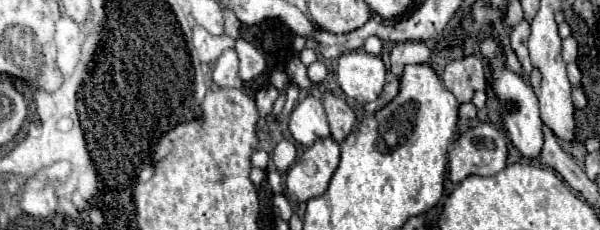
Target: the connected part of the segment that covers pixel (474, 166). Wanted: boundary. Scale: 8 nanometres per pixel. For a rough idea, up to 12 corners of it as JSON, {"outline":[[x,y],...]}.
{"outline":[[490,123],[458,137],[450,181],[496,175],[506,167],[508,139]]}

